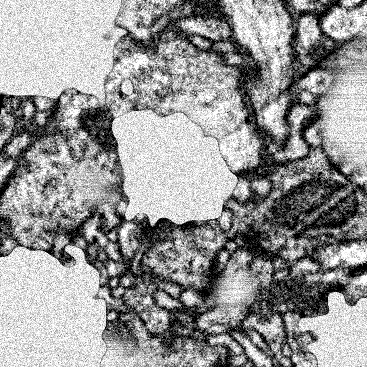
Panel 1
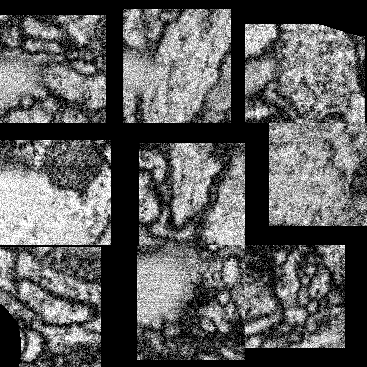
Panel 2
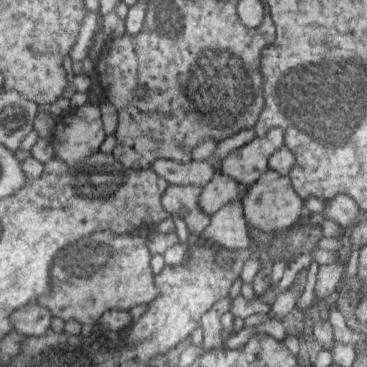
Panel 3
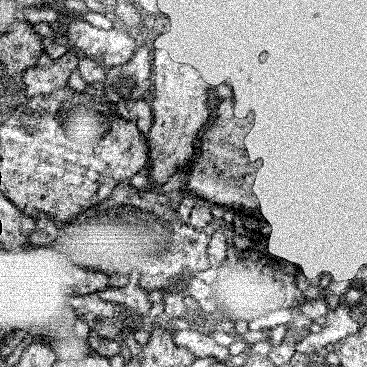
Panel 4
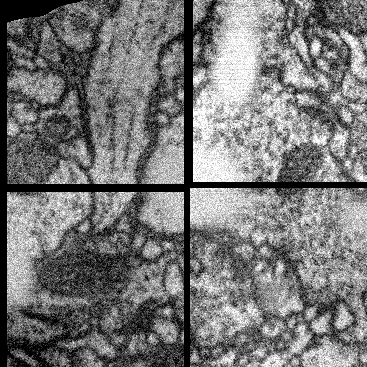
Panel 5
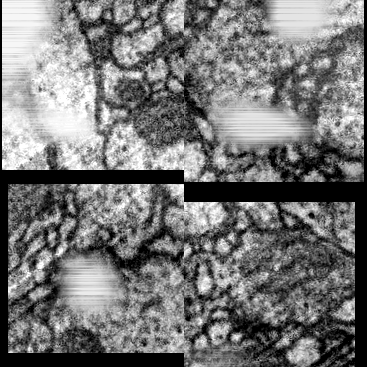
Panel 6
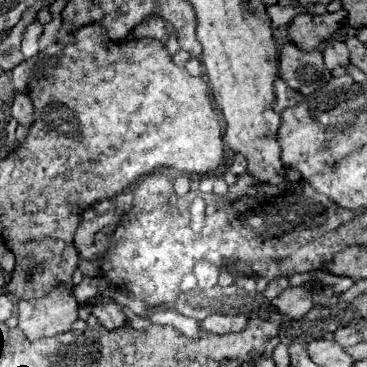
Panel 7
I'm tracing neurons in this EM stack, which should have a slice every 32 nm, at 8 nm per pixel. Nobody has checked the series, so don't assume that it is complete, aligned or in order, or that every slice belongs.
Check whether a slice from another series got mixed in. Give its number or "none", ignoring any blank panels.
3

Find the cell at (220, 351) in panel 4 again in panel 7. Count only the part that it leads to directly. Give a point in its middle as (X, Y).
(214, 324)

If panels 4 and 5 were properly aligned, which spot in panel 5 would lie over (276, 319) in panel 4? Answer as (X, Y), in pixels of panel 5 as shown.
(239, 341)

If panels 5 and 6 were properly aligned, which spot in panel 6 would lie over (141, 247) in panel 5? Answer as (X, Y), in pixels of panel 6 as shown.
(232, 246)

